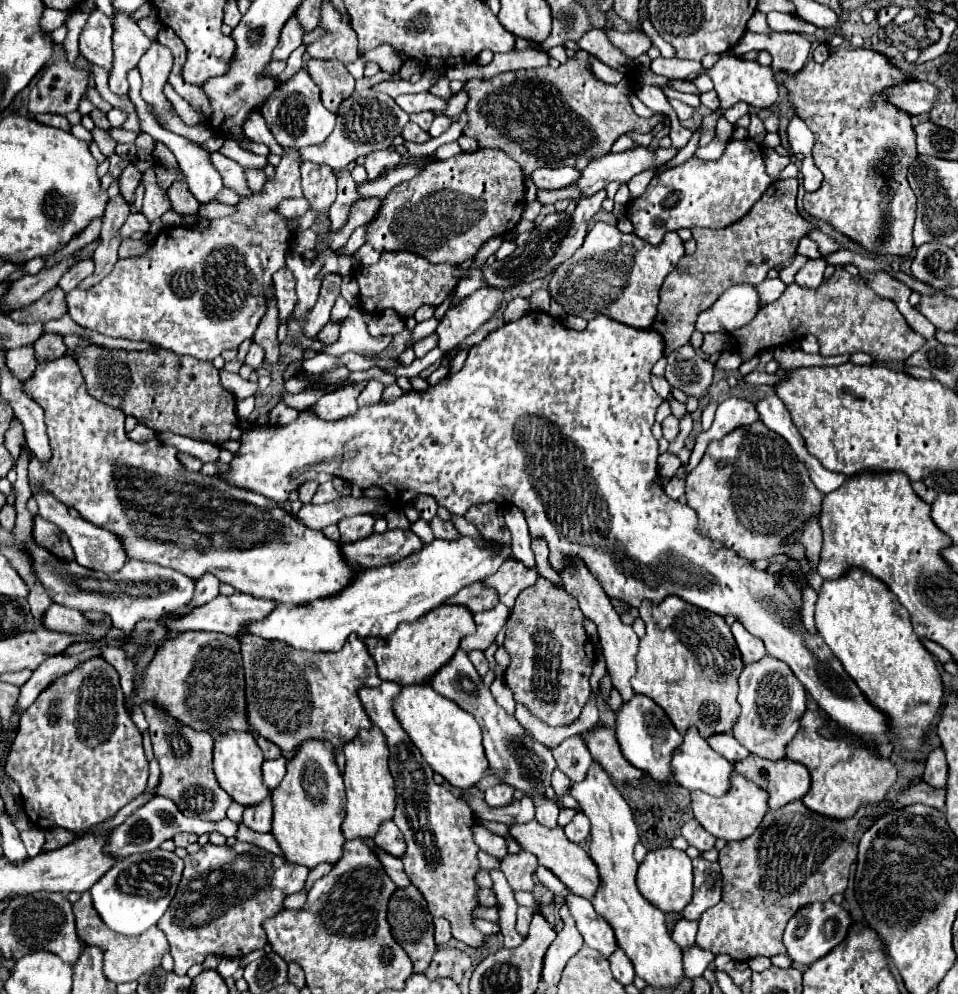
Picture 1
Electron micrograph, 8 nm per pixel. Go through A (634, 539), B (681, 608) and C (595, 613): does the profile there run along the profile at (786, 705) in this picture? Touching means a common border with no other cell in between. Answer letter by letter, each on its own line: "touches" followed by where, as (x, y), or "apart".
A: touches (791, 670)
B: touches (737, 698)
C: apart

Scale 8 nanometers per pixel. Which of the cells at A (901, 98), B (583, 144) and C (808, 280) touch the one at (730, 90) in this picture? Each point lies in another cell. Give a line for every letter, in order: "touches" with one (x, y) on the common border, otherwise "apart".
A: apart
B: apart
C: apart

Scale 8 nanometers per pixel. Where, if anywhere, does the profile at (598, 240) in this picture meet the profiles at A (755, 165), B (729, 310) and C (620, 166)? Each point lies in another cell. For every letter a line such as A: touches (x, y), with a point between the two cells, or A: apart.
A: touches (652, 243)
B: apart
C: apart

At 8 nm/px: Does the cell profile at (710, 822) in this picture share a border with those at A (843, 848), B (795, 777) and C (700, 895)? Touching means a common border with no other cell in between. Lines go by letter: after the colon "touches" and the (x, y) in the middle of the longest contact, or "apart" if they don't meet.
A: touches (750, 833)
B: touches (755, 785)
C: apart

